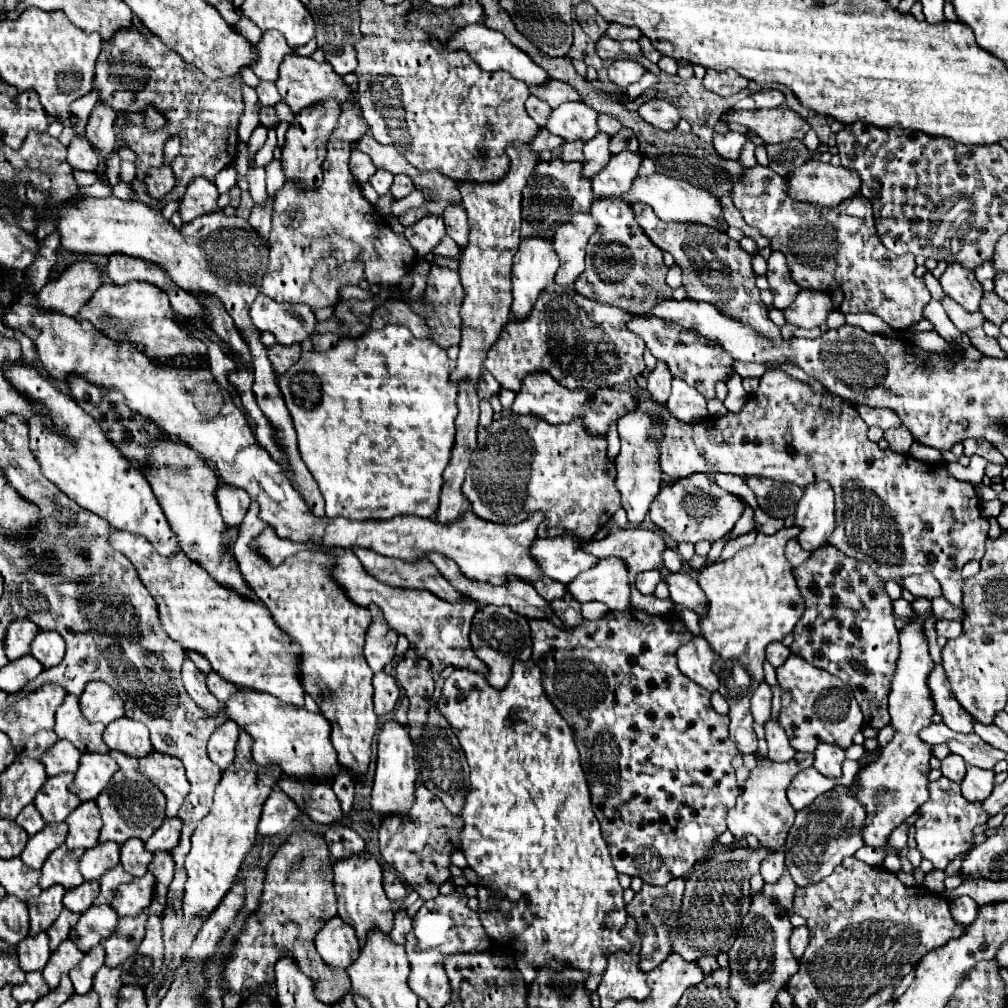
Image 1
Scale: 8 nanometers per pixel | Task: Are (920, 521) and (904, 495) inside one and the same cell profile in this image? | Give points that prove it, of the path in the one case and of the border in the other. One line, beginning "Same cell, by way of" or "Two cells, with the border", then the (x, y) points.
Same cell, by way of (918, 522)

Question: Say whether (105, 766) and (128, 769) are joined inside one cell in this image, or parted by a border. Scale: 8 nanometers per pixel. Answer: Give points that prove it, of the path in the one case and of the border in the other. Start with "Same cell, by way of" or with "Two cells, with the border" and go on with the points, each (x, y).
Two cells, with the border (95, 800), (97, 795), (100, 795), (101, 791), (109, 784), (115, 771), (118, 769), (117, 762), (109, 754)

